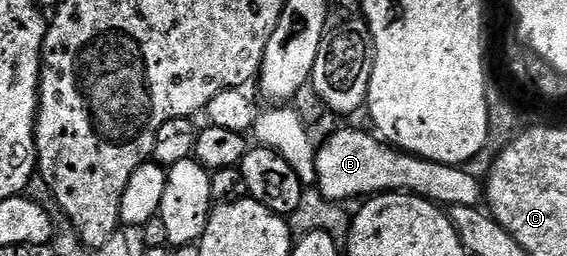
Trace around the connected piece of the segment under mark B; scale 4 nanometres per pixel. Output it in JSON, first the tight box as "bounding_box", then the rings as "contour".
{"bounding_box":[315,130,486,208],"contour":[[[340,130],[332,134],[324,143],[319,143],[316,151],[317,178],[315,185],[326,200],[339,204],[347,203],[347,198],[367,199],[369,196],[386,194],[389,192],[403,192],[405,194],[417,194],[428,202],[434,202],[441,208],[449,206],[461,206],[470,208],[480,206],[486,194],[486,186],[472,174],[467,174],[467,169],[458,166],[447,166],[431,162],[425,158],[417,158],[414,154],[405,154],[403,150],[393,148],[385,144],[379,137],[371,133],[363,134],[360,130]]]}

